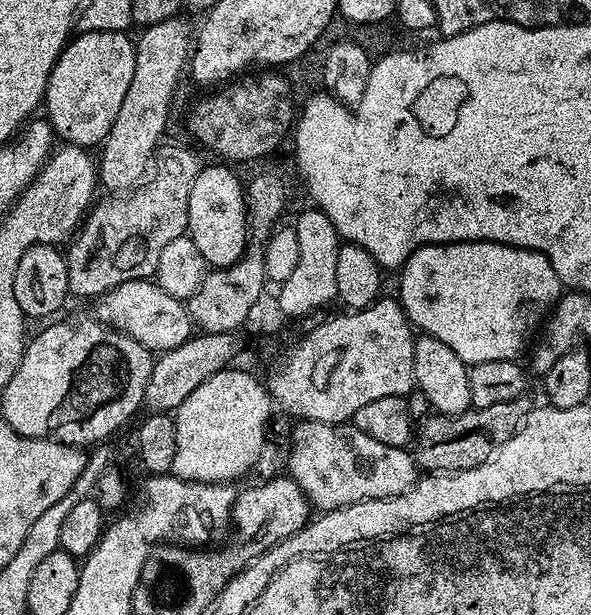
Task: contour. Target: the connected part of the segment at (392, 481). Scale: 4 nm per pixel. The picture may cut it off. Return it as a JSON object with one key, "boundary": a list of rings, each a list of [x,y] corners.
{"boundary":[[[300,421],[292,431],[292,444],[286,451],[287,474],[302,489],[309,504],[317,507],[317,512],[327,513],[337,511],[343,507],[349,507],[355,503],[361,503],[367,499],[389,499],[391,495],[400,495],[408,491],[418,481],[418,464],[415,454],[411,450],[402,447],[387,447],[374,437],[366,437],[362,429],[358,429],[351,422],[323,423],[322,421]]]}

